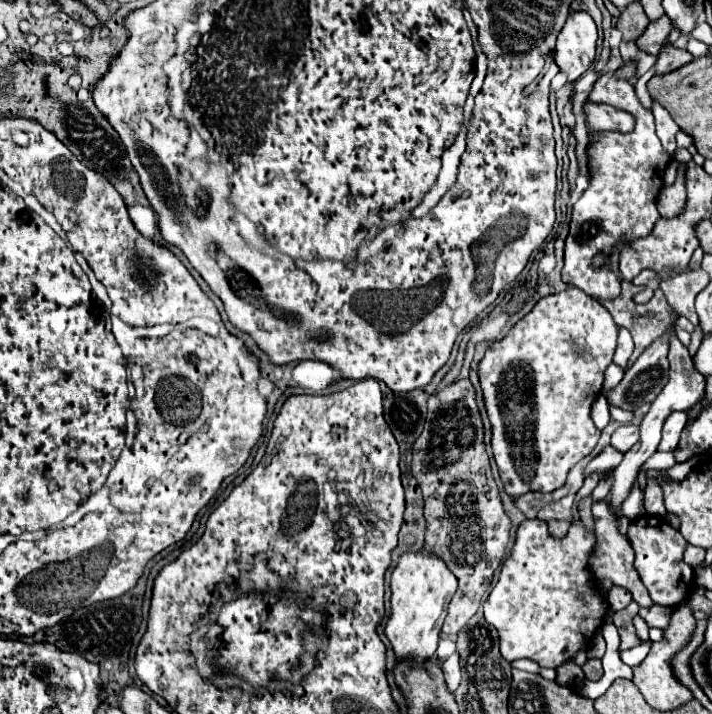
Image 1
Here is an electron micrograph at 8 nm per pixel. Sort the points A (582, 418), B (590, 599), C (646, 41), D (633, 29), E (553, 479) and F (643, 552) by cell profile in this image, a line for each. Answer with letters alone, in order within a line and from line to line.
A E
B
C
D
F

